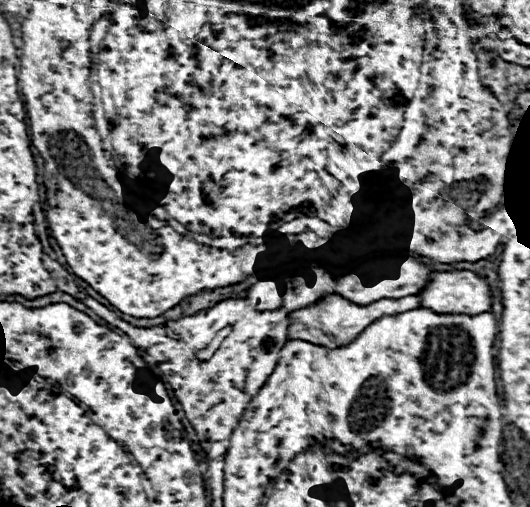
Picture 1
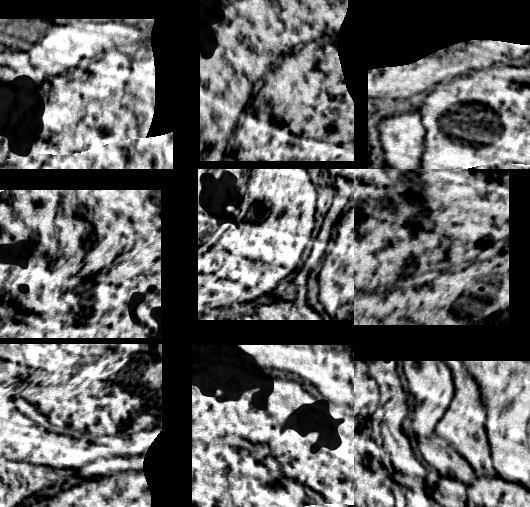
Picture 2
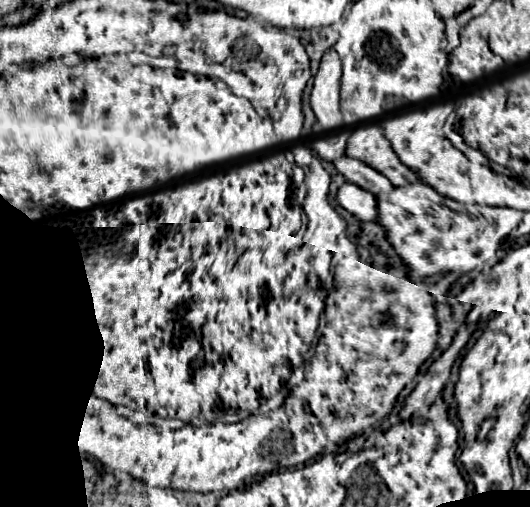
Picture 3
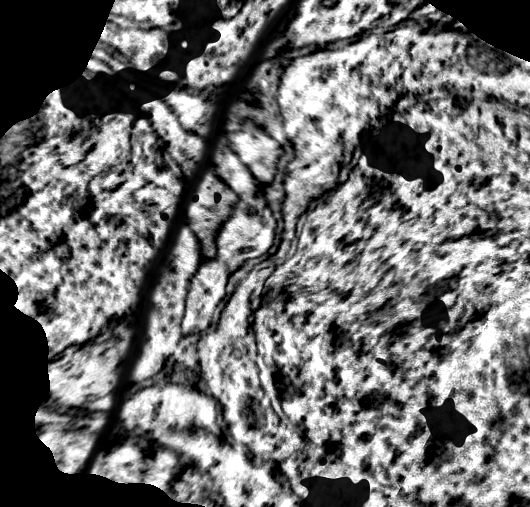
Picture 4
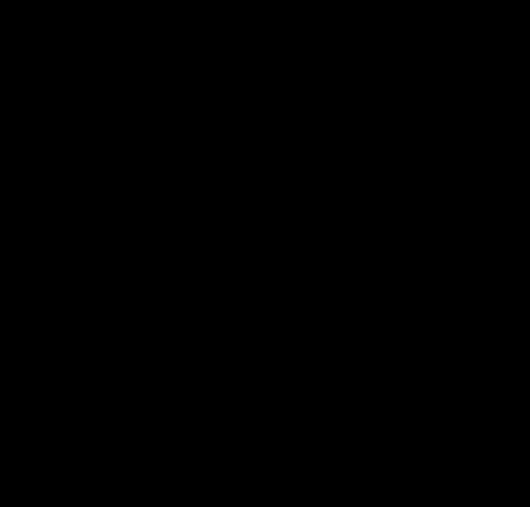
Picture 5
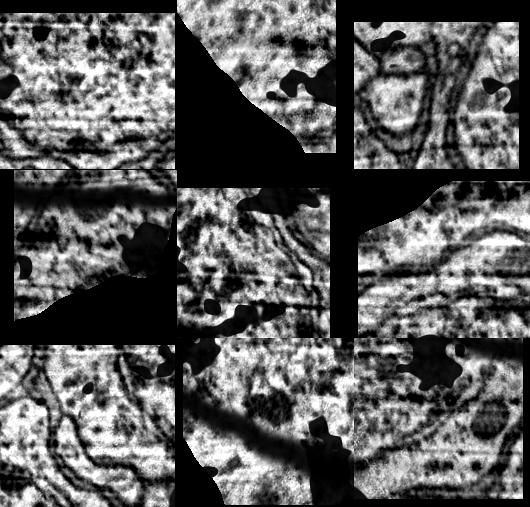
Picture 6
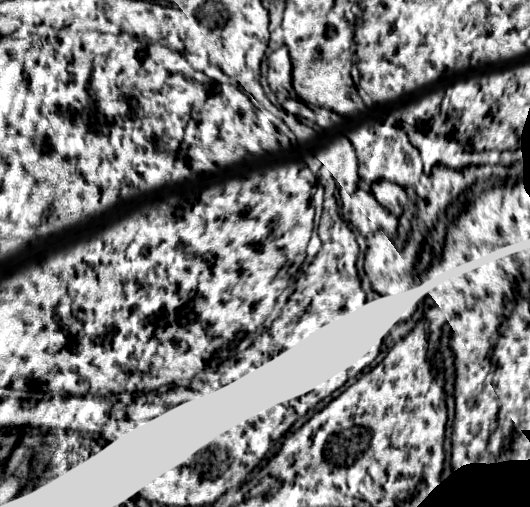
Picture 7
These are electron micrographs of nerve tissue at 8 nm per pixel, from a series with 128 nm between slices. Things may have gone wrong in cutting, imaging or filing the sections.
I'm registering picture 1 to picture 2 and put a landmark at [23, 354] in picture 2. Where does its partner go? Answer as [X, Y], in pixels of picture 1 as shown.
[367, 430]

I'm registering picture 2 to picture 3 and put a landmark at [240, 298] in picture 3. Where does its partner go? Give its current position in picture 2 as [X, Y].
[469, 181]

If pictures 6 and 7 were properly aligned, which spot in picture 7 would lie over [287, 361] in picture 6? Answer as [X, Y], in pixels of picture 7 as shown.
[145, 123]

